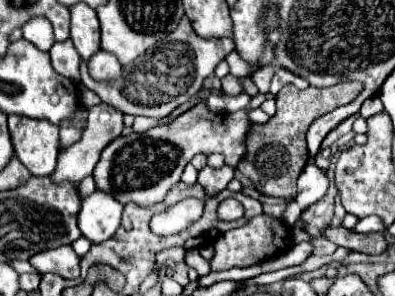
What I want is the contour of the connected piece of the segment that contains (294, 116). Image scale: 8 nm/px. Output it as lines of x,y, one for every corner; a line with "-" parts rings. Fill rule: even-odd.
340,82
336,86
318,90
308,86
306,90
294,90
292,86
286,86
278,96
276,96
276,106
278,112
274,118
270,118
266,124
252,124
248,138
246,138
246,148
248,154
244,162
240,162
238,170
254,182
254,186
266,194
266,196
282,196
282,198
294,198
296,194
296,180
300,170
307,165
308,148
306,142
306,130
308,126
322,114
332,112
334,108
340,108
344,104
350,104
360,92
364,90
362,82
-
300,160
300,166
296,168
298,172
292,176
294,162

